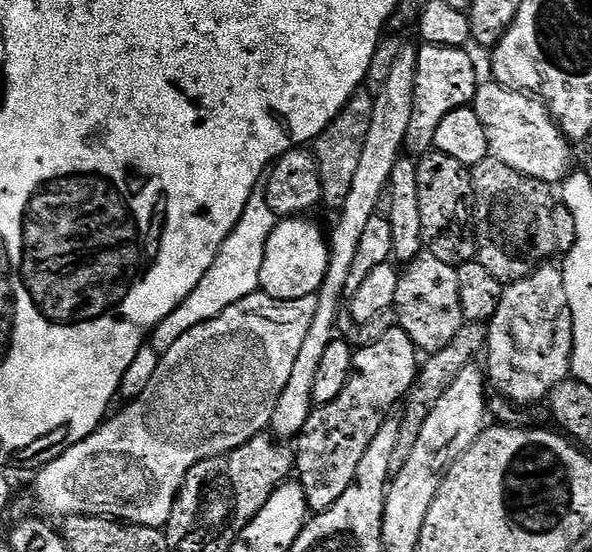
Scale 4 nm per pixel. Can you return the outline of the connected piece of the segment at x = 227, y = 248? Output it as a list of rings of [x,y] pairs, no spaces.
[[[255,192],[244,204],[244,212],[240,212],[240,220],[236,220],[236,228],[228,232],[228,240],[220,244],[220,252],[216,252],[216,260],[212,260],[212,268],[204,272],[200,284],[188,292],[188,296],[182,301],[175,310],[149,335],[149,345],[154,345],[155,355],[161,356],[184,336],[184,332],[192,332],[196,324],[204,324],[224,308],[232,308],[232,304],[245,302],[248,298],[253,298],[260,290],[260,267],[264,265],[264,248],[268,248],[268,236],[272,236],[276,225],[276,216],[272,208],[268,208],[268,200],[265,193]]]

